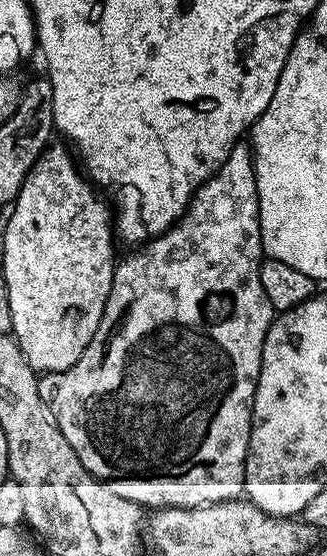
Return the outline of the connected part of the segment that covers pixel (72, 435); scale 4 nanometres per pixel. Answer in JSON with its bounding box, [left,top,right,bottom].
[40,141,277,509]

